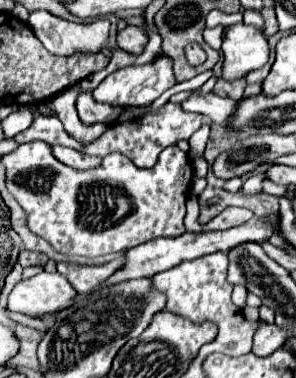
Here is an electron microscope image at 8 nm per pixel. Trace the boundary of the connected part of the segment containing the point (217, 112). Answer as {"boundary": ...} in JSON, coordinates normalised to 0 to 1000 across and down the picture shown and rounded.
{"boundary":[[[649,249],[608,280],[622,296],[662,296],[662,302],[682,302],[703,323],[764,333],[797,286],[797,265],[750,259],[730,249]]]}

